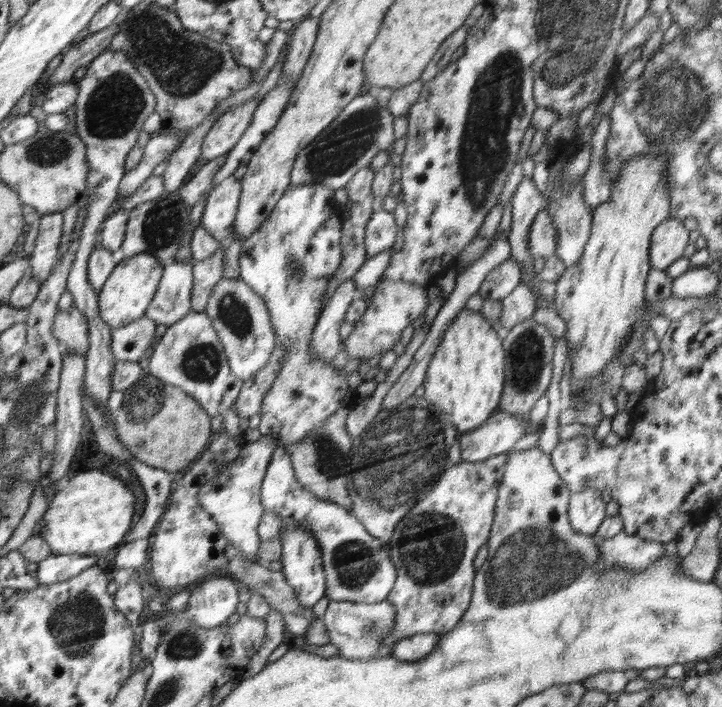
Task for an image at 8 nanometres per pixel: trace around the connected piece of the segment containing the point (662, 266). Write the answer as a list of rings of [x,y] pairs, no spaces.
[[[666,219],[652,233],[649,246],[649,261],[652,269],[666,270],[682,257],[688,246],[689,231],[680,219]]]

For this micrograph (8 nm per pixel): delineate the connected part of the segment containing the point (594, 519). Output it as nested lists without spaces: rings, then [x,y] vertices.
[[[585,489],[571,494],[568,506],[569,523],[579,533],[595,535],[606,515],[607,496],[605,491]]]

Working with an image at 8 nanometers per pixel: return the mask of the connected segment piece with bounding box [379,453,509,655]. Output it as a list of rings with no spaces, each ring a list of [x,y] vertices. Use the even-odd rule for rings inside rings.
[[[502,453],[496,456],[487,458],[483,461],[478,462],[460,462],[456,463],[452,467],[443,471],[439,478],[435,481],[428,495],[424,496],[424,499],[420,500],[414,507],[412,507],[400,522],[395,526],[392,536],[388,542],[388,551],[391,552],[391,561],[393,562],[394,568],[396,569],[396,580],[390,594],[387,596],[387,601],[392,603],[395,610],[395,617],[393,620],[392,634],[388,638],[384,638],[380,650],[383,653],[390,655],[393,649],[394,643],[400,642],[406,638],[410,638],[415,635],[425,634],[425,633],[435,633],[438,635],[446,635],[450,630],[453,630],[457,622],[462,618],[465,610],[471,601],[472,591],[473,591],[473,580],[475,579],[474,569],[474,558],[478,552],[478,549],[482,544],[486,543],[490,536],[490,531],[493,525],[493,518],[495,517],[497,493],[503,479],[503,474],[505,471],[505,466],[508,460],[509,454]]]

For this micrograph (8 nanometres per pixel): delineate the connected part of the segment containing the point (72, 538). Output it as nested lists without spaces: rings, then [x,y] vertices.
[[[82,470],[80,474],[71,476],[68,486],[51,495],[48,511],[43,516],[41,537],[47,541],[51,552],[56,554],[81,554],[106,556],[108,550],[118,549],[124,536],[132,528],[132,514],[134,514],[134,494],[120,482],[108,476],[108,472],[100,470]]]

